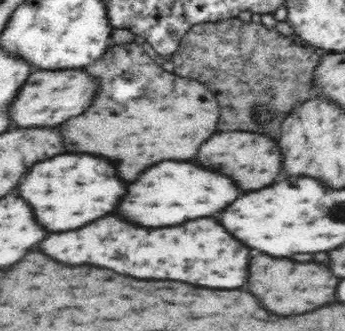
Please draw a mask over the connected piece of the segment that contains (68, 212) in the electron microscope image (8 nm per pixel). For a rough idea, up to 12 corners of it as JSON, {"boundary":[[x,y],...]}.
{"boundary":[[59,155],[19,191],[49,231],[113,215],[123,179],[101,157]]}

